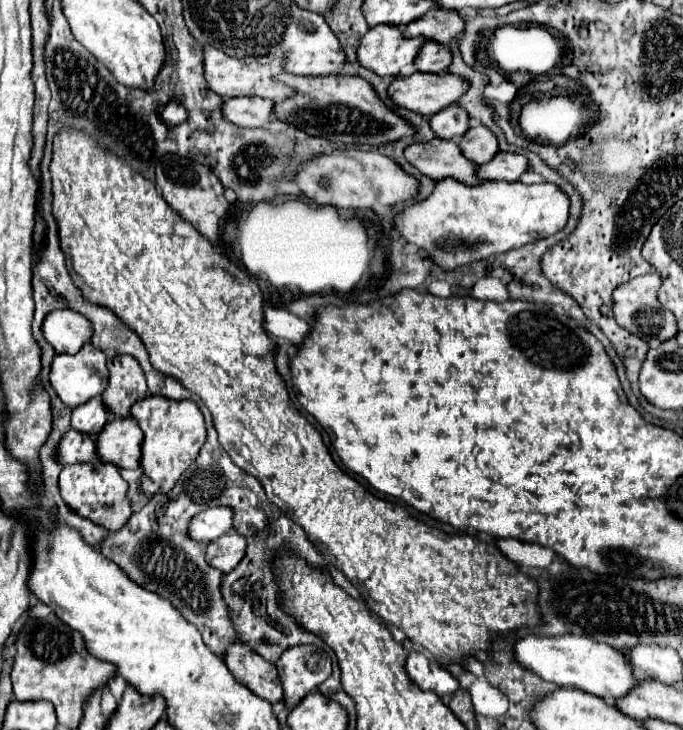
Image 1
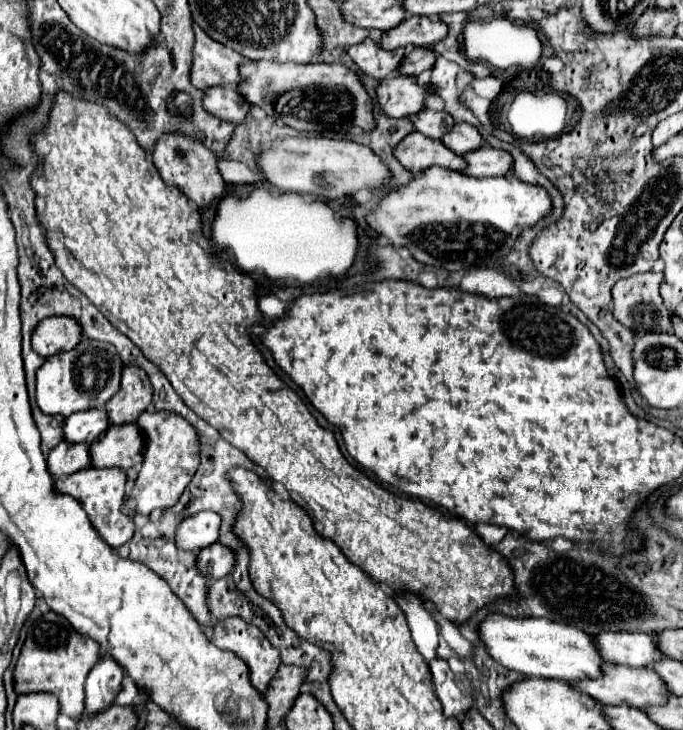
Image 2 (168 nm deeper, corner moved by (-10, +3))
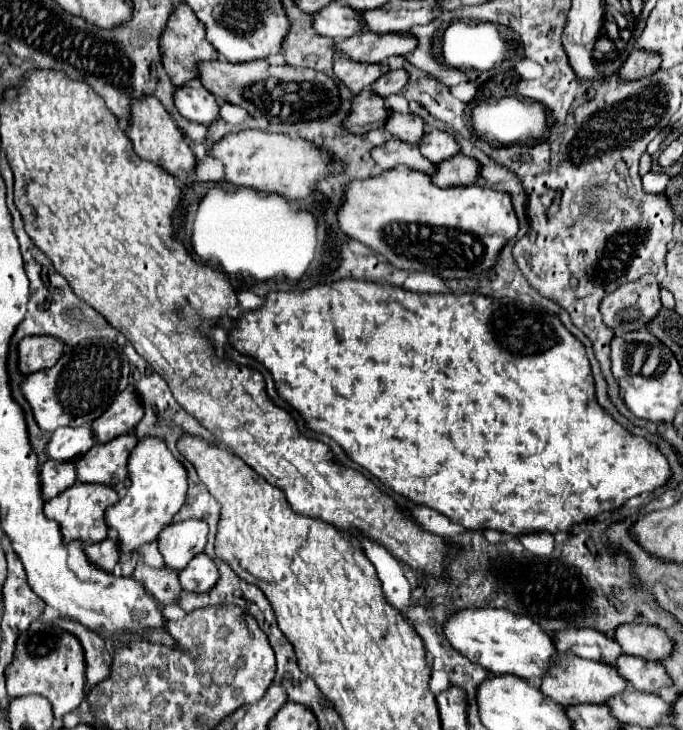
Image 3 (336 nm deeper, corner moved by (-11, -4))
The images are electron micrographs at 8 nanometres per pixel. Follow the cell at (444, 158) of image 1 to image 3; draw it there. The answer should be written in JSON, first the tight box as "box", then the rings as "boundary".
{"box":[371,138,435,174],"boundary":[[[391,138],[391,140],[383,142],[381,146],[375,146],[371,150],[371,158],[373,158],[375,166],[381,170],[405,164],[411,170],[419,170],[419,172],[427,172],[427,174],[435,172],[435,164],[431,164],[427,158],[423,158],[417,146],[401,142],[397,138]]]}

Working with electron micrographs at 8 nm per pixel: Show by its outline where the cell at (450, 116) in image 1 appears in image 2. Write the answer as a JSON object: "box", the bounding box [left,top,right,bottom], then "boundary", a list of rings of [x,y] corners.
{"box":[412,109,454,139],"boundary":[[[432,109],[420,111],[416,117],[412,117],[412,123],[420,133],[432,139],[440,139],[442,133],[448,133],[454,125],[450,115],[446,115],[444,111],[432,111]]]}

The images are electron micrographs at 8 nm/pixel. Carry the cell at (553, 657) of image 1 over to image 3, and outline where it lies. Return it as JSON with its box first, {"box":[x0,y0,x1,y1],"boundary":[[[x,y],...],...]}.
{"box":[443,608,557,680],"boundary":[[[465,608],[451,614],[443,624],[443,634],[449,646],[467,660],[481,664],[493,674],[515,674],[523,680],[541,680],[551,664],[549,656],[557,654],[553,638],[545,634],[527,616],[517,616],[497,608]]]}

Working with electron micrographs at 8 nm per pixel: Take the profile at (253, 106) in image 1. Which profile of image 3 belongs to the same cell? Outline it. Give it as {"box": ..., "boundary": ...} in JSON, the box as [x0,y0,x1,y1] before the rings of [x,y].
{"box":[173,84,219,126],"boundary":[[[187,84],[187,88],[177,88],[173,102],[179,114],[183,114],[189,122],[209,126],[215,118],[219,118],[219,102],[203,86],[195,88],[193,84]]]}

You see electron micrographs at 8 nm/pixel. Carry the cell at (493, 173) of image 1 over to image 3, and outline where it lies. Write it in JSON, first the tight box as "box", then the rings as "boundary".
{"box":[431,154,479,188],"boundary":[[[463,154],[451,156],[439,164],[435,164],[435,174],[431,180],[439,188],[451,188],[451,186],[469,186],[477,182],[479,162],[473,158],[467,158]]]}

